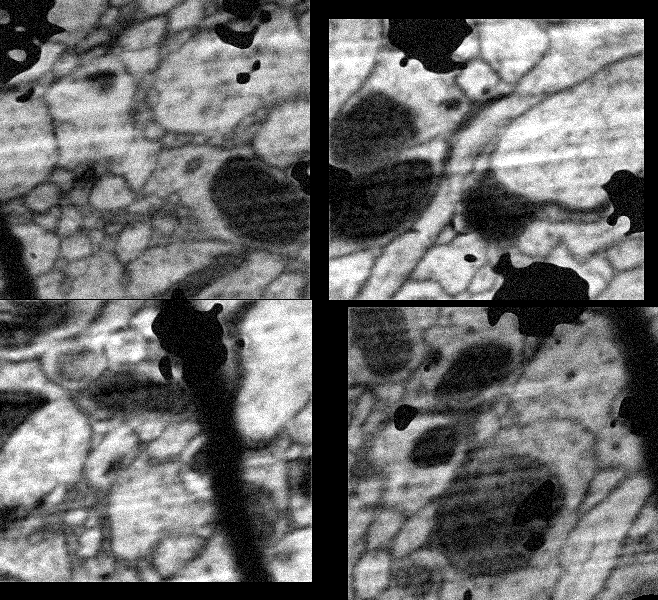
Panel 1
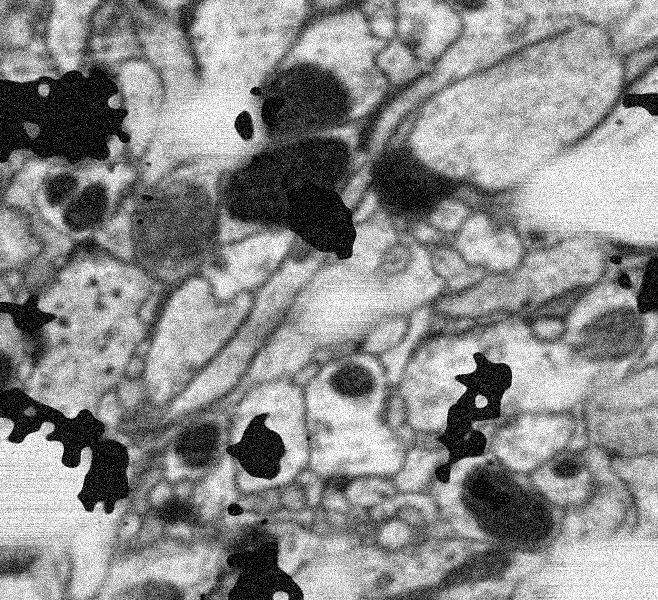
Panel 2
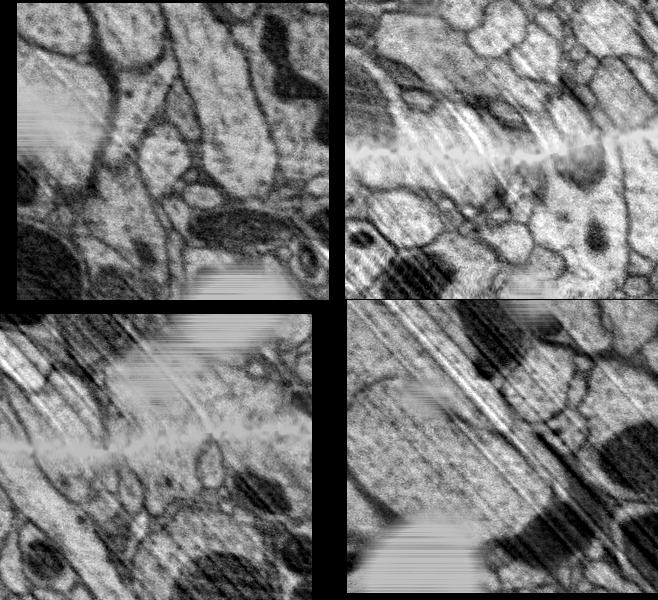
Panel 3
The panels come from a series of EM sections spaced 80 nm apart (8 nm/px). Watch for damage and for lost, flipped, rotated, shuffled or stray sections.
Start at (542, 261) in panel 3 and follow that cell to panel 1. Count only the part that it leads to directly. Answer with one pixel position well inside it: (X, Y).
(109, 193)

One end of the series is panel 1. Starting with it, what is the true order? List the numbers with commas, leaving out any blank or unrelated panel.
1, 2, 3

